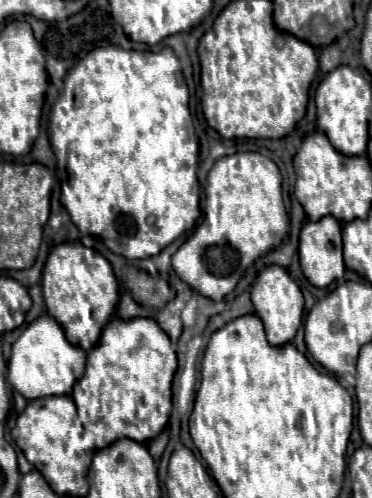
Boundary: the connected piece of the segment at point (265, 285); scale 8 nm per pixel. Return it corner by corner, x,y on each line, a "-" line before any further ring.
270,265
266,267
254,287
252,287
252,303
256,309
256,315
262,319
264,329
266,329
266,337
270,345
284,345
290,343
302,323
302,313
304,313
304,297
300,287
290,279
290,275
286,273
284,267
280,265

